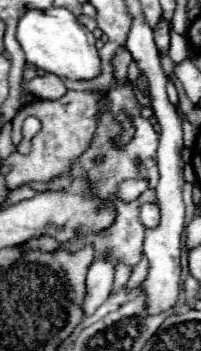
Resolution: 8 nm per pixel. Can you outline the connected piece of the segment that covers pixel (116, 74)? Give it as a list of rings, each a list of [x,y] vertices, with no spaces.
[[[121,46],[121,50],[117,50],[117,54],[113,56],[113,78],[117,84],[125,84],[127,82],[127,66],[131,64],[131,54],[125,46]]]

